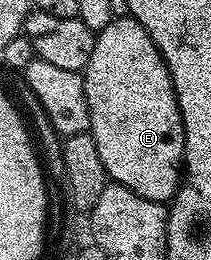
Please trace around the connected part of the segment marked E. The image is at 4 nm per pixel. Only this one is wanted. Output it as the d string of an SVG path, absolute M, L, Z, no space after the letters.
M116 16L108 24L108 28L104 28L95 33L92 60L88 60L84 71L84 92L88 96L88 112L90 113L90 129L88 132L96 140L96 152L100 152L100 164L104 164L107 179L111 183L136 192L136 196L144 196L144 200L148 200L149 202L169 203L173 199L176 191L178 191L178 187L184 177L183 166L186 157L186 133L184 132L184 124L182 123L180 108L176 100L174 85L170 79L168 68L162 59L162 53L156 48L152 36L148 36L146 29L135 18Z

